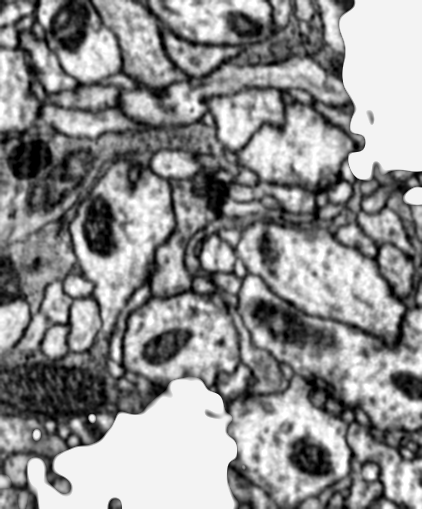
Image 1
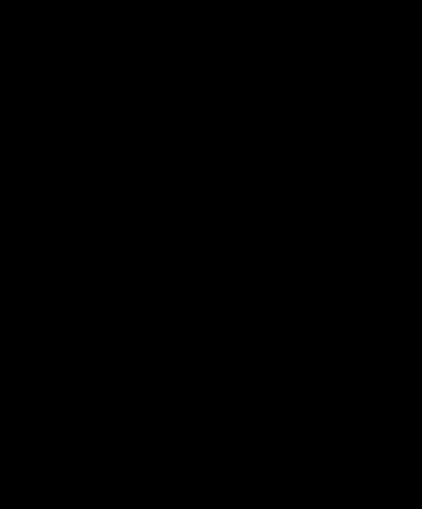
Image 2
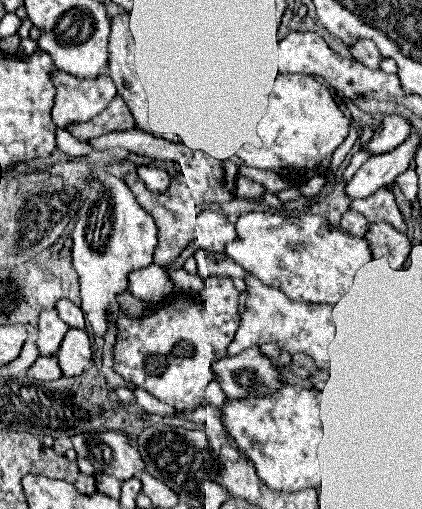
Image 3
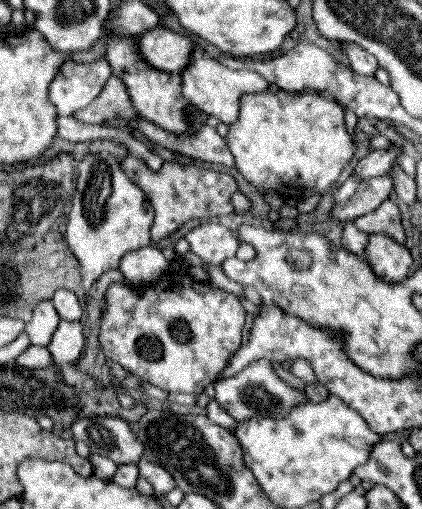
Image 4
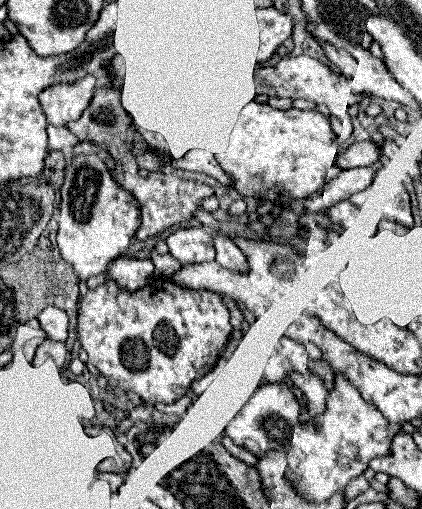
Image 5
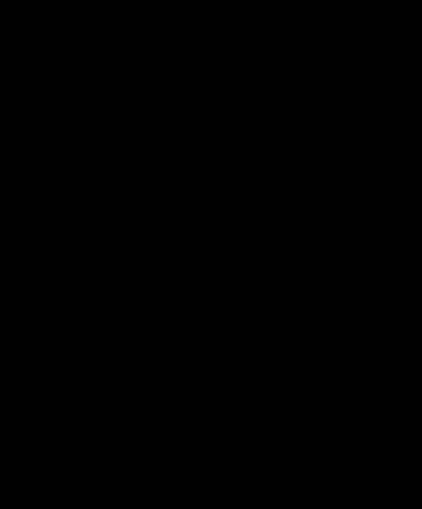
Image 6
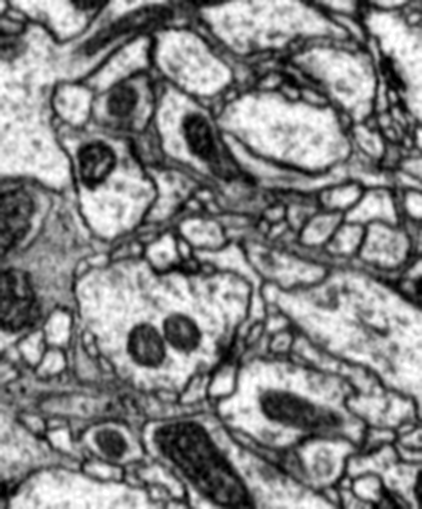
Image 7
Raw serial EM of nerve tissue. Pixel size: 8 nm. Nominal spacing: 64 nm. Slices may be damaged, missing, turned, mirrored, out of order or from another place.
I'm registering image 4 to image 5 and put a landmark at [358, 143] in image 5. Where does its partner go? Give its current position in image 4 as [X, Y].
[361, 164]

